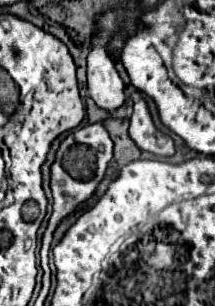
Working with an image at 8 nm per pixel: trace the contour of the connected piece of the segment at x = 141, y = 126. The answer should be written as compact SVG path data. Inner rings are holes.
M137 100L133 104L133 114L131 114L131 126L129 134L135 140L135 144L141 150L147 150L157 156L171 156L175 152L173 138L161 130L157 130L149 106L145 100Z

